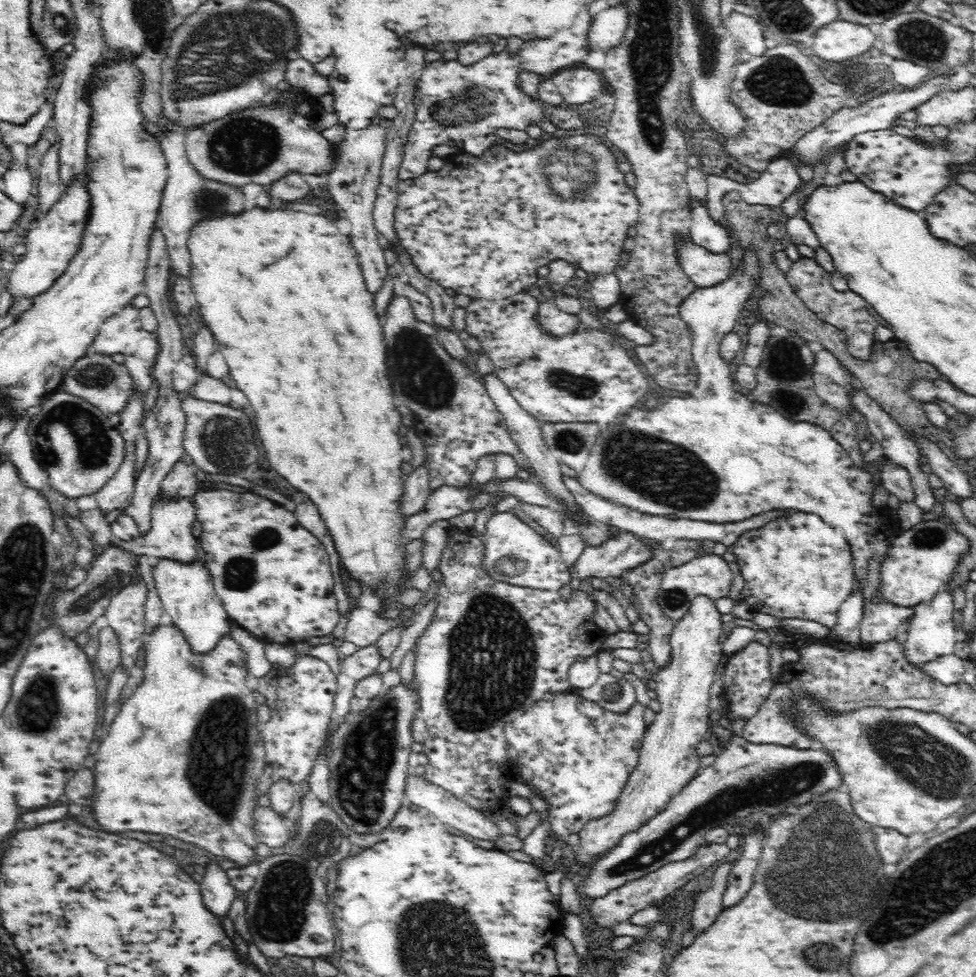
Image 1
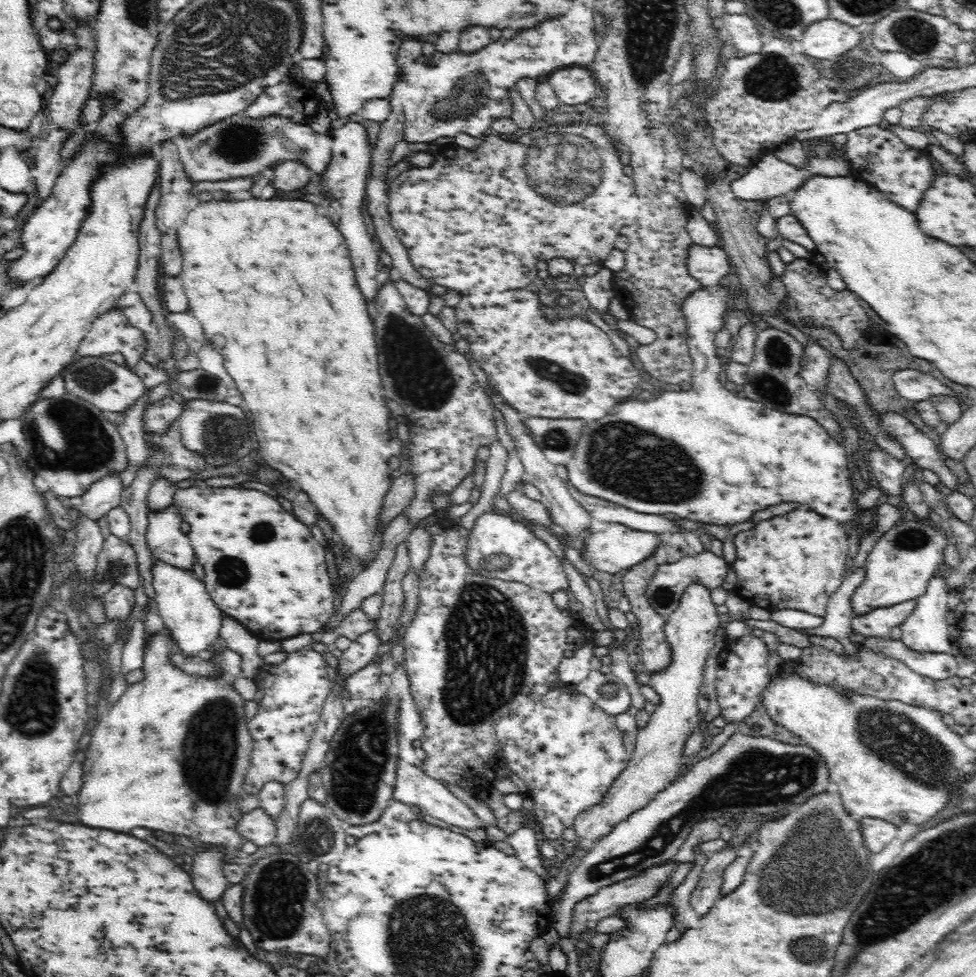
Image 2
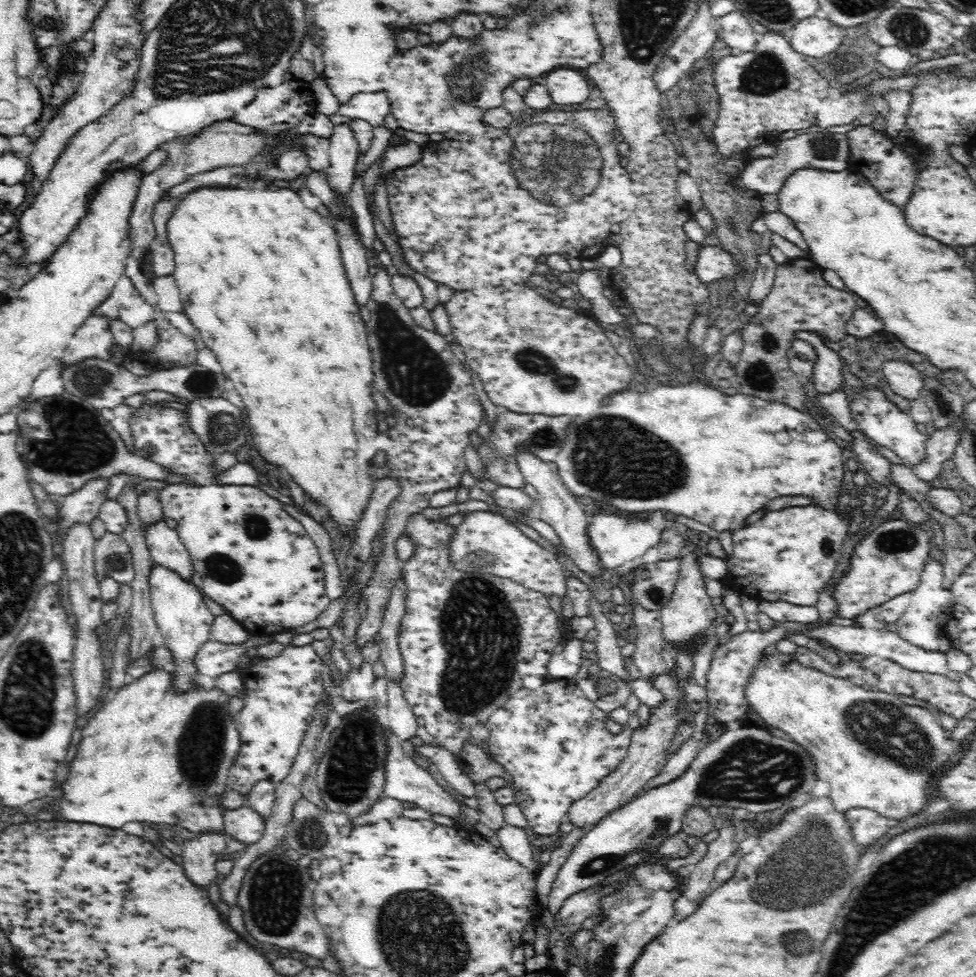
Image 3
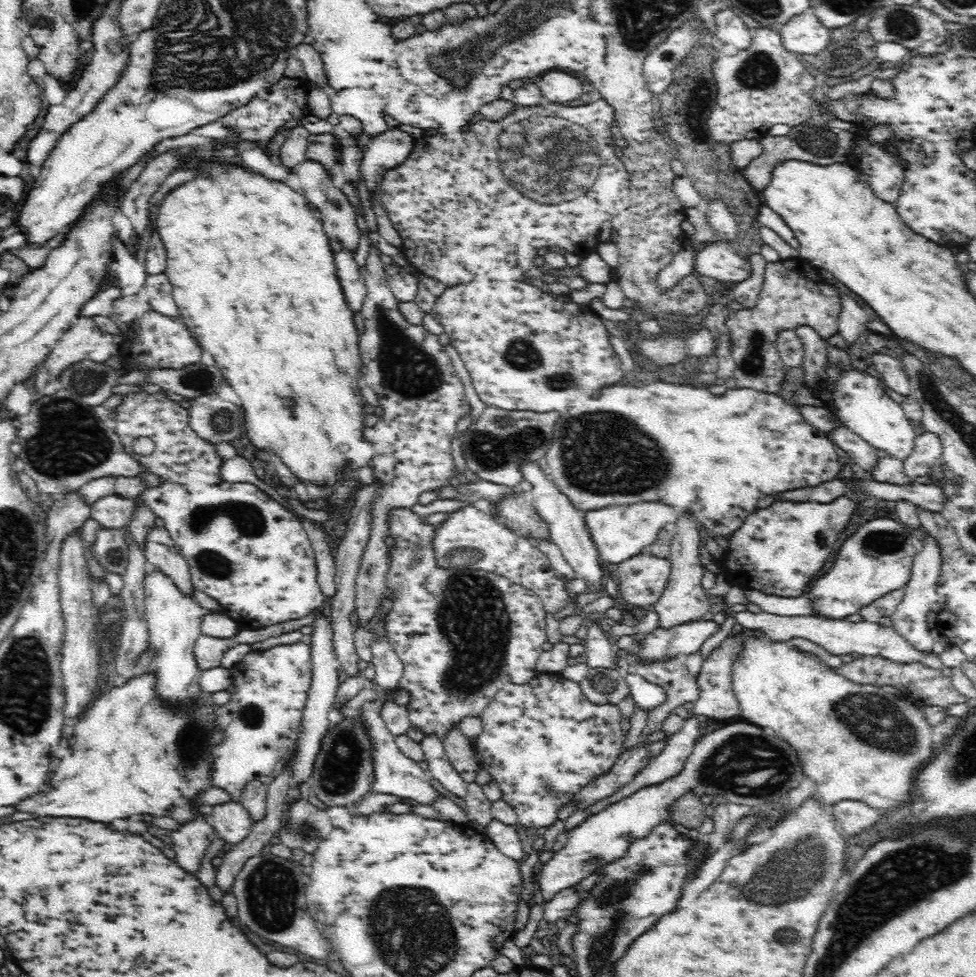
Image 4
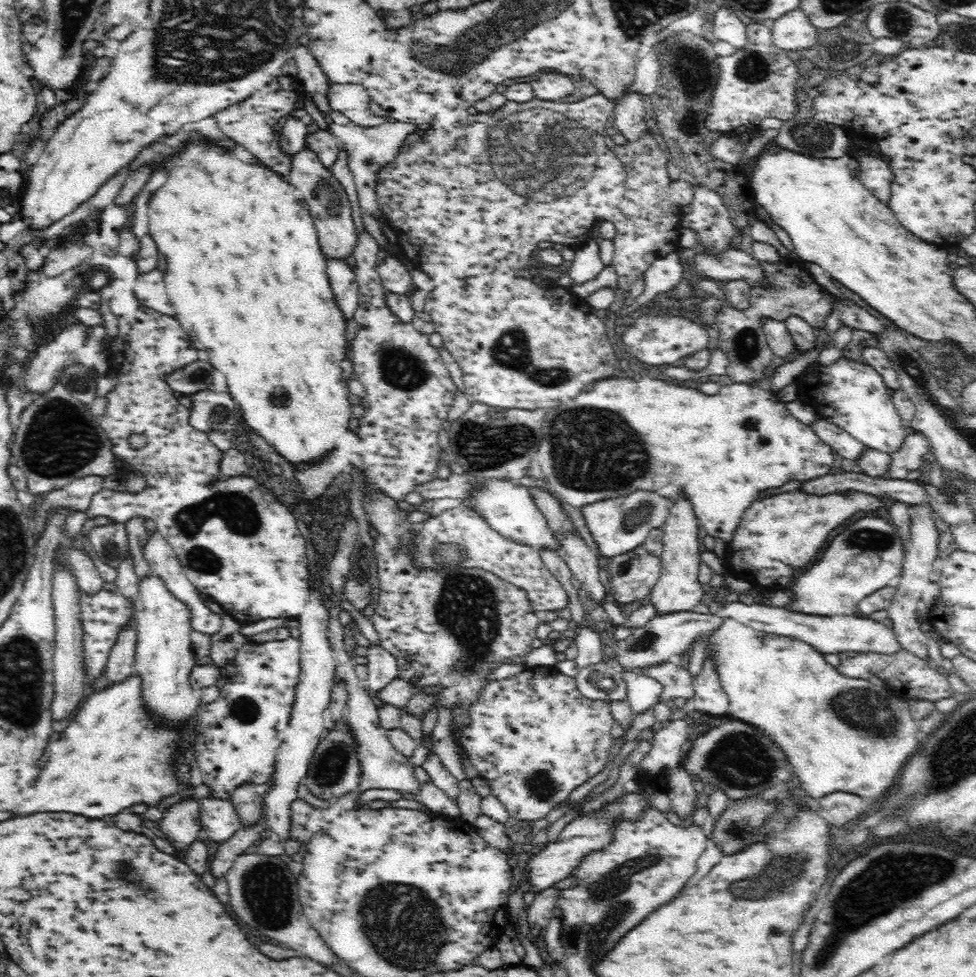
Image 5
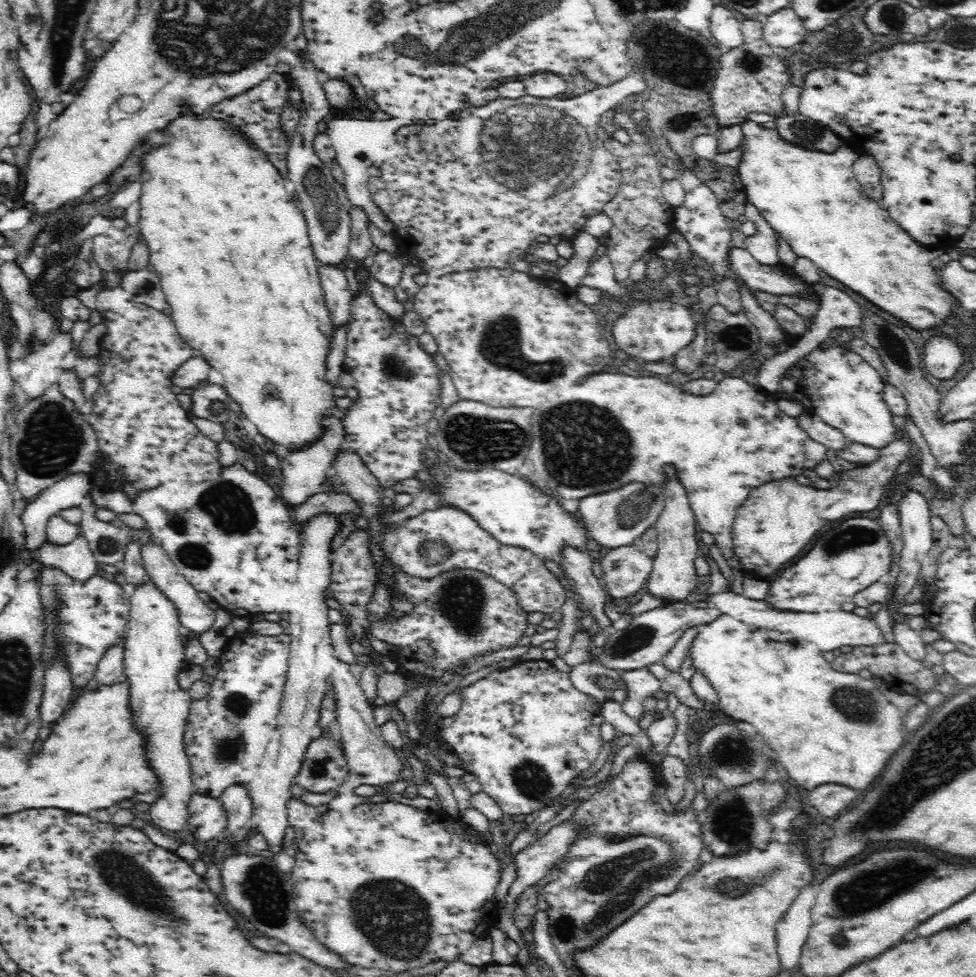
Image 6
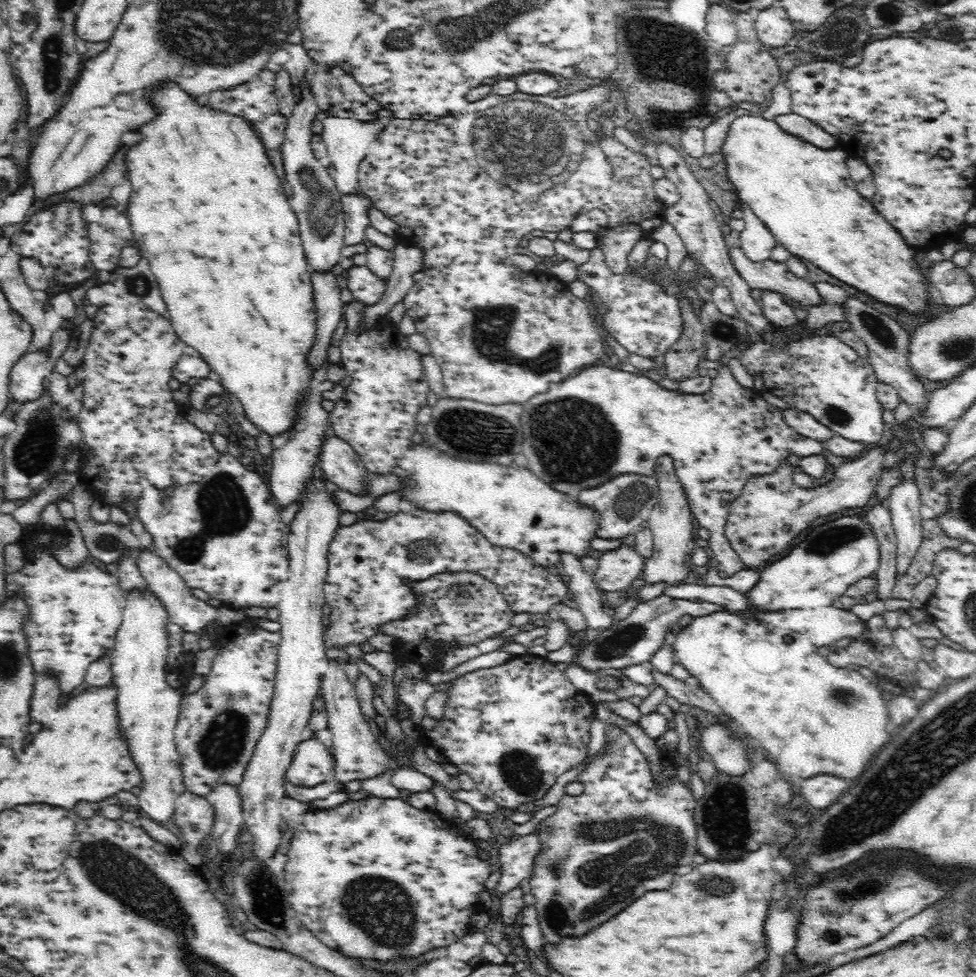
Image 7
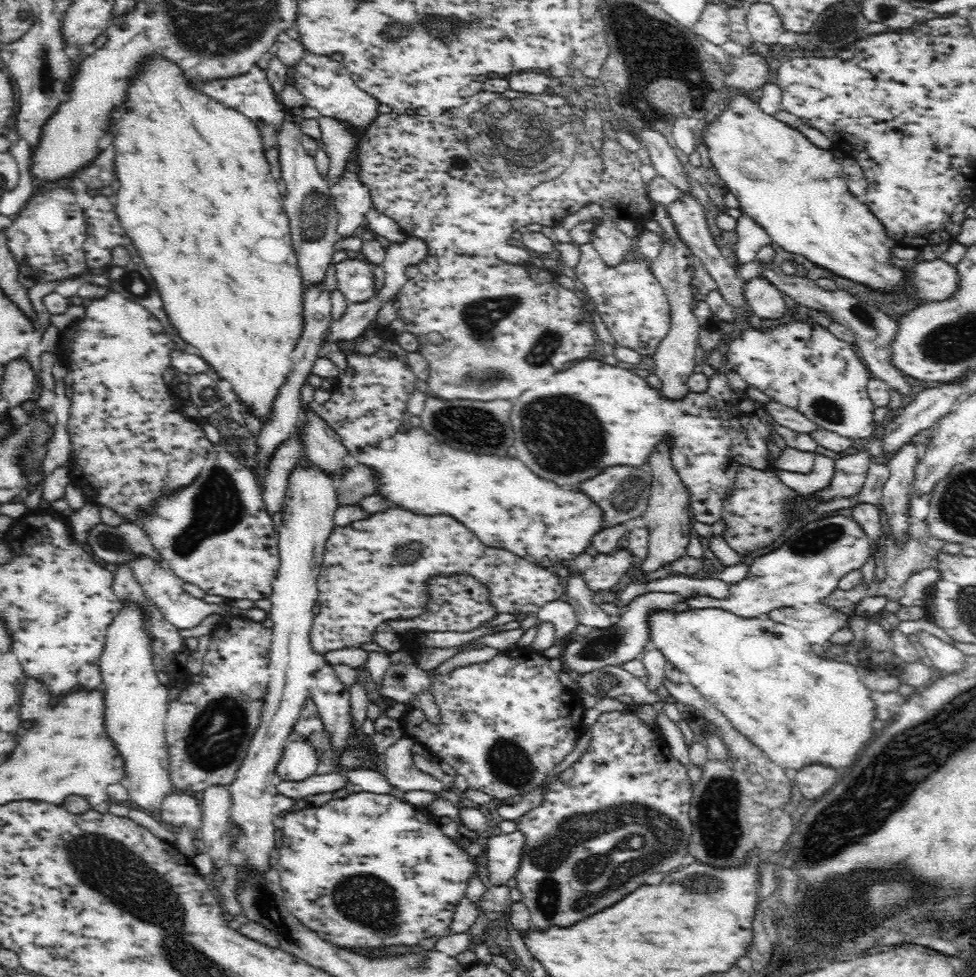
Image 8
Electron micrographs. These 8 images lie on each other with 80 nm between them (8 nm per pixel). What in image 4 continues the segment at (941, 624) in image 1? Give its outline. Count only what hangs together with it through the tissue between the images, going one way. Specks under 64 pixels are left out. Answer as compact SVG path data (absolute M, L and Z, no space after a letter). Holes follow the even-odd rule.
M930 535L924 538L923 543L920 543L920 550L914 557L913 567L911 568L911 579L904 586L903 601L898 610L891 616L892 626L894 630L904 637L914 648L922 652L933 652L934 638L932 638L932 629L928 625L928 614L932 612L934 602L940 598L942 592L942 578L945 569L942 567L940 557L940 549L938 541L934 540Z

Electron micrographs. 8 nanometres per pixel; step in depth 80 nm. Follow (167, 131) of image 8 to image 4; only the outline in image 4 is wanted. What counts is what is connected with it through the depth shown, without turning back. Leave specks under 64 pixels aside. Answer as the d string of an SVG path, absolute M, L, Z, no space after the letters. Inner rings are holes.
M200 162L198 164L200 178L192 180L184 186L178 186L158 210L158 234L162 236L162 242L168 250L168 262L166 262L166 276L172 282L171 296L174 296L177 311L186 322L187 329L198 341L204 351L209 351L214 357L216 366L222 371L223 377L234 388L242 401L241 407L245 417L245 430L251 443L257 450L274 452L282 459L285 466L294 474L298 481L310 483L316 487L332 487L330 504L335 509L343 510L349 502L349 498L356 496L364 485L354 478L338 478L344 476L344 468L348 466L348 458L340 450L340 446L352 442L352 440L364 440L364 428L366 428L366 414L364 414L364 398L358 386L358 378L362 378L360 372L360 348L358 348L358 330L354 324L354 310L348 308L344 291L342 290L339 276L337 275L335 253L329 243L321 217L318 211L311 206L304 197L301 197L292 188L284 186L282 181L268 180L260 174L240 170L234 166L224 166L218 162Z

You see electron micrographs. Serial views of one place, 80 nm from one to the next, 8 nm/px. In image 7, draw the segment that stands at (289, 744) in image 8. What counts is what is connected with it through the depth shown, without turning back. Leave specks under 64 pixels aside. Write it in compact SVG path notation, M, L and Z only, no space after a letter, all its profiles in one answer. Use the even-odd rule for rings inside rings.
M316 738L300 742L293 750L285 770L286 782L302 786L315 785L323 780L334 781L333 755Z

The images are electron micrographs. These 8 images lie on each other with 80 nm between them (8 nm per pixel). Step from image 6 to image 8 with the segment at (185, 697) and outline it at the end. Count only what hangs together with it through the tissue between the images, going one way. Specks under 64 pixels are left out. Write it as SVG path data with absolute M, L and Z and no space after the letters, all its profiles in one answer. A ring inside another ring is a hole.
M124 605L118 616L106 627L105 643L94 663L101 678L101 686L98 689L103 702L103 731L111 740L117 755L122 758L124 778L120 782L128 790L130 800L140 805L144 811L159 810L163 796L177 790L169 781L167 764L170 758L167 757L163 737L166 707L170 700L166 696L166 687L158 682L158 672L154 670L149 651L149 636L145 632L143 614L138 607Z

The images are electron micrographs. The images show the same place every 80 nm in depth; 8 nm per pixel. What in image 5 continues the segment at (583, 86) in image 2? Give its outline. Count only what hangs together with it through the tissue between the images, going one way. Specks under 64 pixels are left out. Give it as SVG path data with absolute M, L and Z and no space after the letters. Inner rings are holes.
M542 73L530 76L528 83L532 85L536 99L558 101L574 92L576 80L572 78L562 73Z

